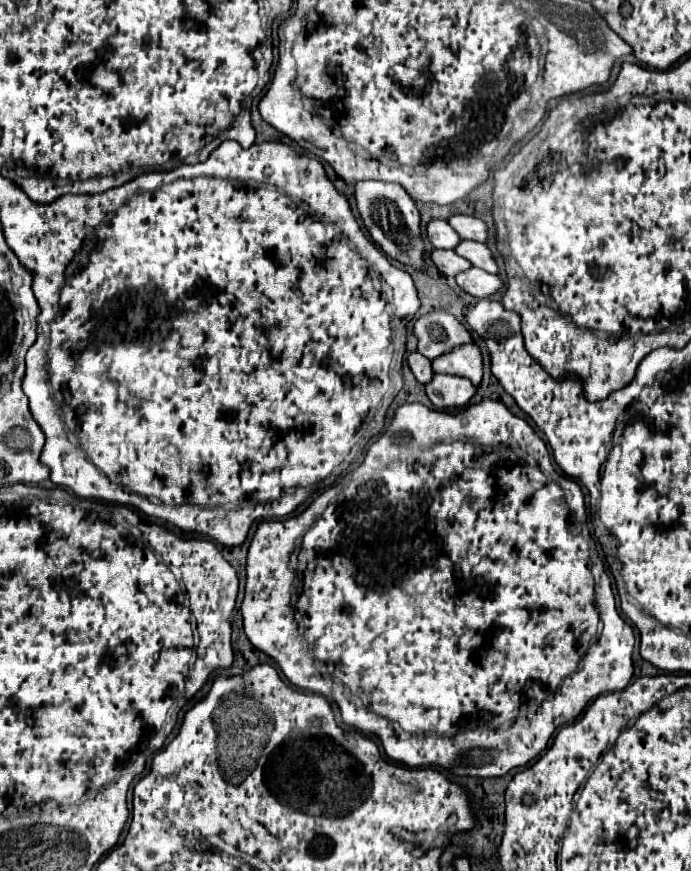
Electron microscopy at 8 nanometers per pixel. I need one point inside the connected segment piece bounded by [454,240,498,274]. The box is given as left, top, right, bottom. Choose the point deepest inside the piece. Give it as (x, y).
(476, 253)

